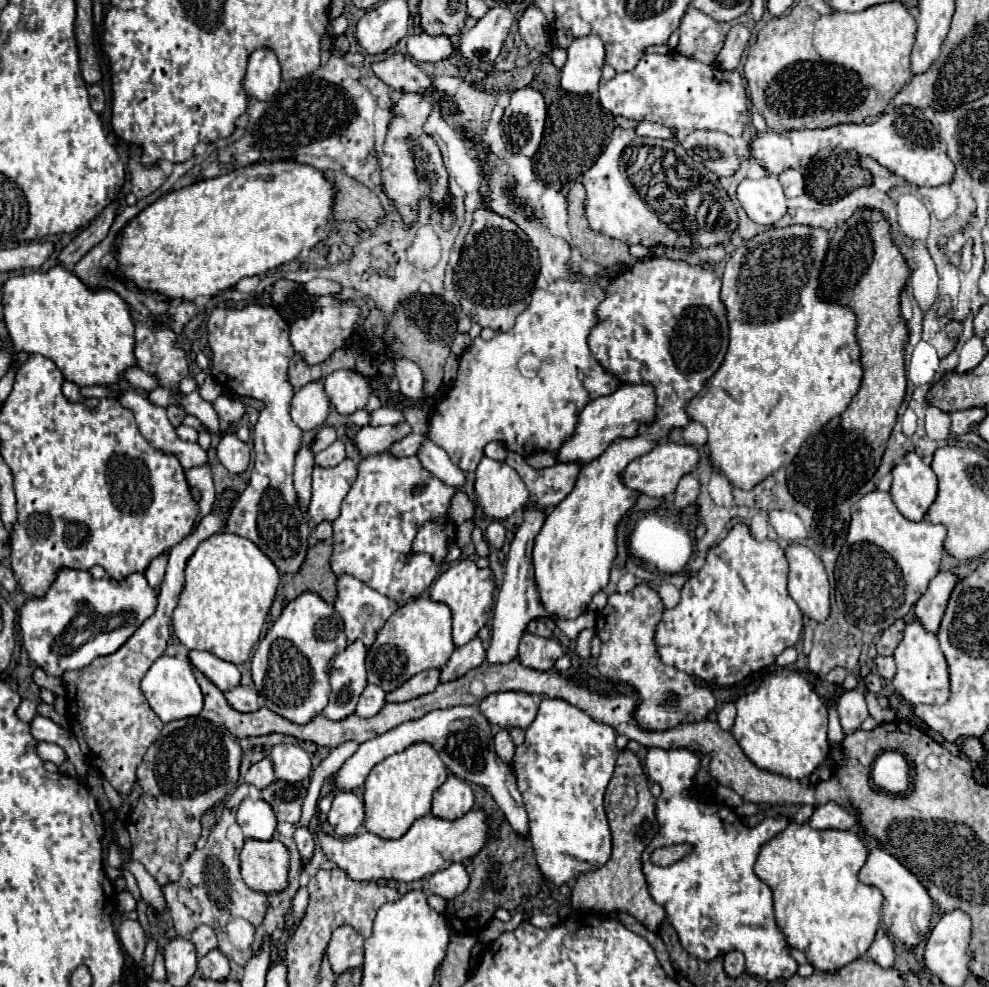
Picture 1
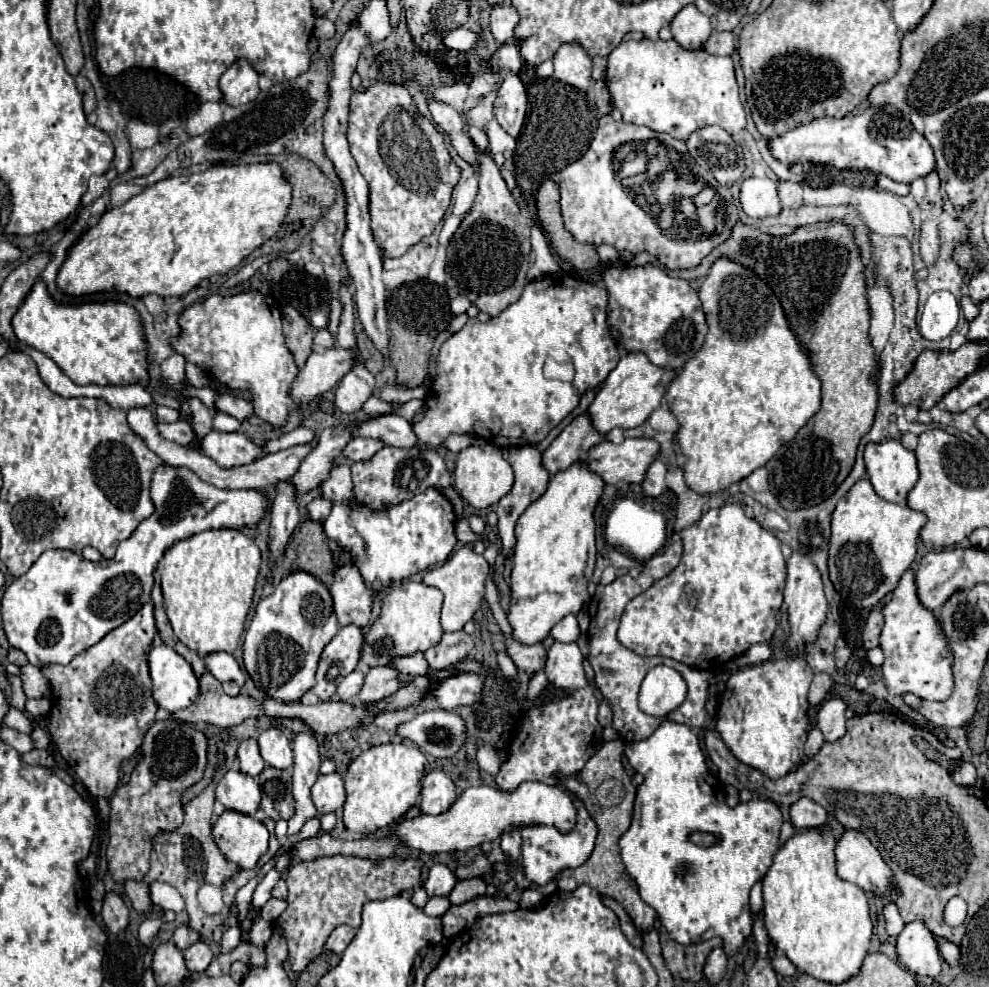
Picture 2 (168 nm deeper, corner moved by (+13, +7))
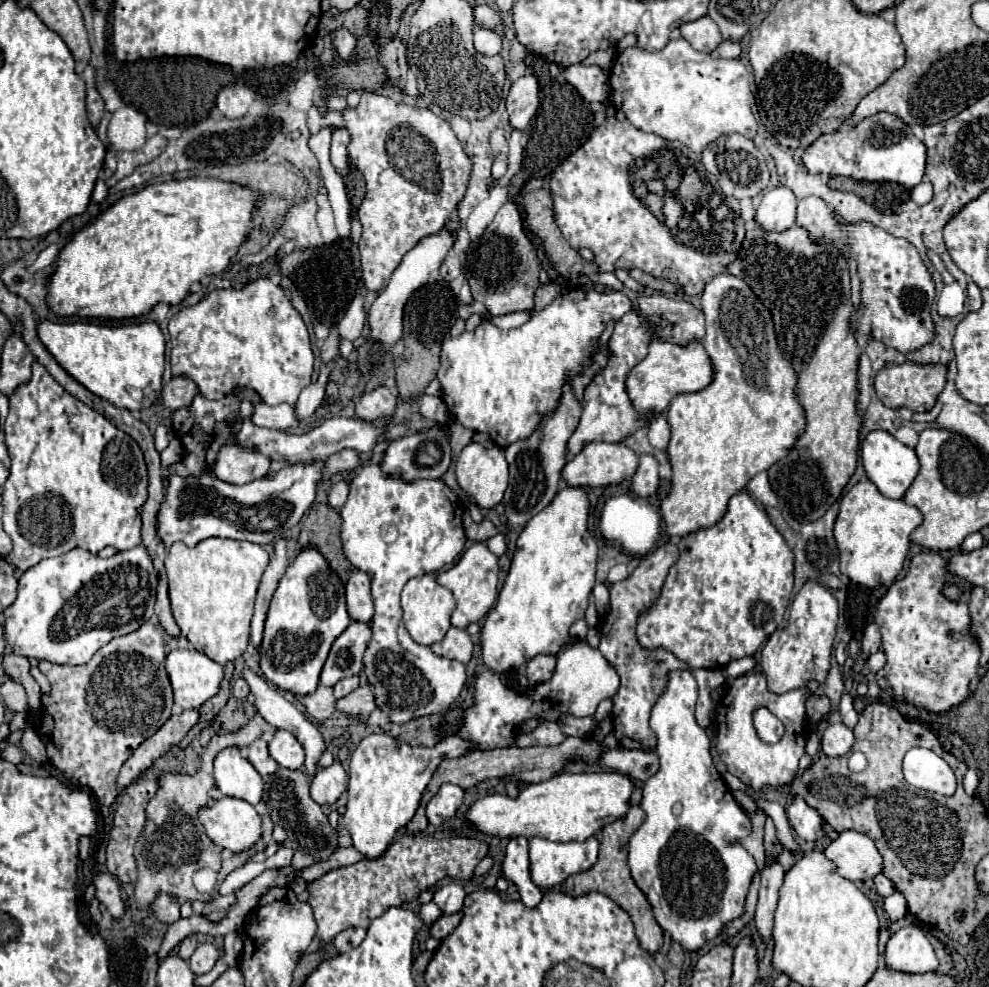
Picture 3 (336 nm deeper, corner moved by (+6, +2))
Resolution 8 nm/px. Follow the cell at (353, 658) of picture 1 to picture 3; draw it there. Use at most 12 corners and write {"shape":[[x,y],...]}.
{"shape":[[352,621],[334,641],[320,685],[358,675],[370,627]]}

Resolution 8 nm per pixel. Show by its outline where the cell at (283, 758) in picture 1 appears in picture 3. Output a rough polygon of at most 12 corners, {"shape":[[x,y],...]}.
{"shape":[[276,731],[268,751],[280,767],[300,769],[304,749],[288,731]]}

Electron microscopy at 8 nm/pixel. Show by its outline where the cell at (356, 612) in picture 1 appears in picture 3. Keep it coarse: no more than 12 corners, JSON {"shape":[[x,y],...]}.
{"shape":[[352,571],[346,605],[352,621],[368,623],[374,615],[370,577]]}

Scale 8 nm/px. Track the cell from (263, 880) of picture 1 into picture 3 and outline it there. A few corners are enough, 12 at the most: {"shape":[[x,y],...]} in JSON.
{"shape":[[234,797],[200,809],[206,835],[232,853],[262,839],[256,809]]}

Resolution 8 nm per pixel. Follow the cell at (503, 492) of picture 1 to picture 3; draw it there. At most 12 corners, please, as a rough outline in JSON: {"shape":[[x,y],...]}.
{"shape":[[466,445],[458,485],[480,509],[492,509],[508,487],[502,447]]}

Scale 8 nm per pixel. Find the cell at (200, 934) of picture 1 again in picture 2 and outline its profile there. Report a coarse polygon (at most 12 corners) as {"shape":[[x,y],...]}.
{"shape":[[189,926],[177,928],[173,942],[179,950],[199,940],[199,932]]}

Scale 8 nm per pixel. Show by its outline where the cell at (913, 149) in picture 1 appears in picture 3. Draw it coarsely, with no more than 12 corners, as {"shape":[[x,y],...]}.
{"shape":[[878,113],[820,135],[800,159],[810,173],[894,181],[912,189],[926,145]]}

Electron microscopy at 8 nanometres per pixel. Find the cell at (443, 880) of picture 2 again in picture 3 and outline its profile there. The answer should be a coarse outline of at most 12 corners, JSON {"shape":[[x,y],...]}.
{"shape":[[450,881],[434,891],[432,901],[444,915],[462,911],[464,887]]}

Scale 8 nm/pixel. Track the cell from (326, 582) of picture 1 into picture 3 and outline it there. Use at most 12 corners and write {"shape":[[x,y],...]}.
{"shape":[[314,505],[296,555],[316,547],[346,581],[354,567],[342,553],[340,513]]}

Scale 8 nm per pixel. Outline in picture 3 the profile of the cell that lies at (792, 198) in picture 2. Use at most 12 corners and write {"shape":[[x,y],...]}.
{"shape":[[797,203],[812,239],[852,245],[872,335],[902,353],[930,343],[934,283],[918,251],[870,223],[840,227]]}

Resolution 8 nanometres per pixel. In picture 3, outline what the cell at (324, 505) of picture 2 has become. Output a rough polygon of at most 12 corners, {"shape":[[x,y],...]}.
{"shape":[[340,481],[330,489],[330,507],[340,509],[348,497],[348,483]]}

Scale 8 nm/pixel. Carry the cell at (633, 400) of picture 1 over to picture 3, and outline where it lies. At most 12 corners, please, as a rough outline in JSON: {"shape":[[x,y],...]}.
{"shape":[[652,341],[626,375],[638,415],[700,391],[712,365],[700,341]]}

